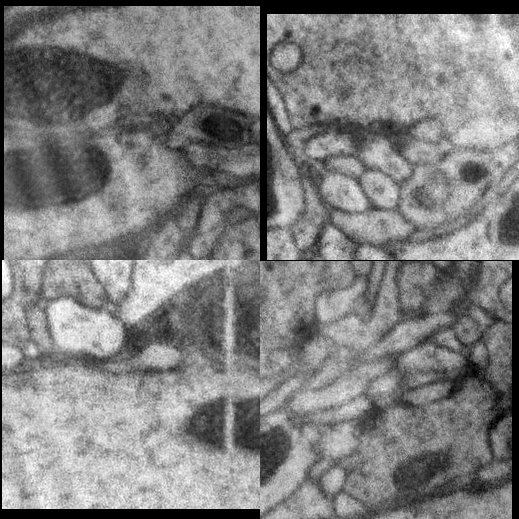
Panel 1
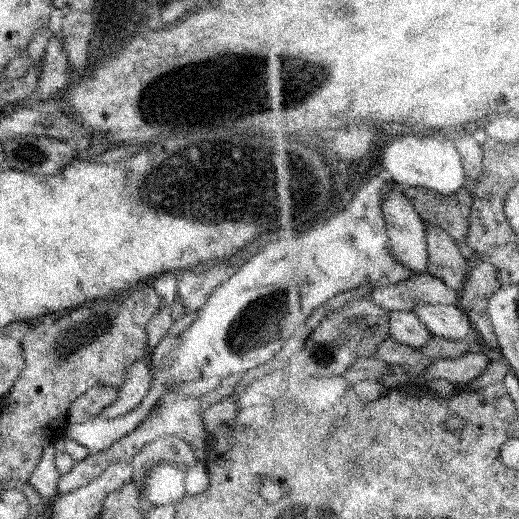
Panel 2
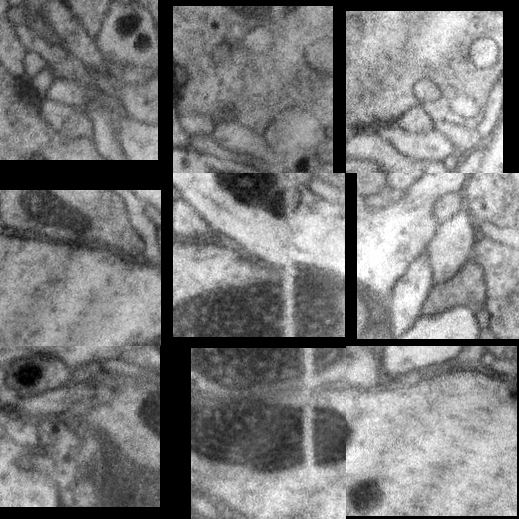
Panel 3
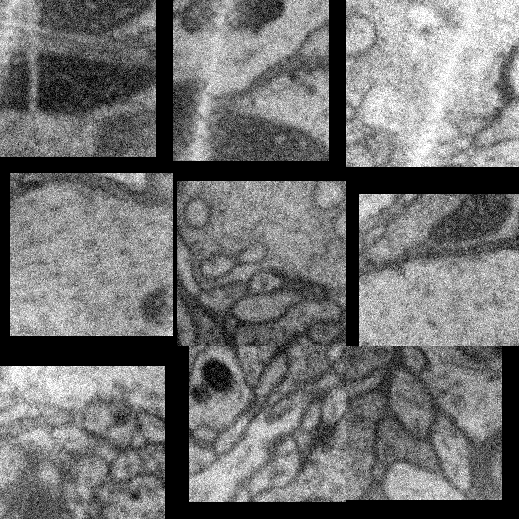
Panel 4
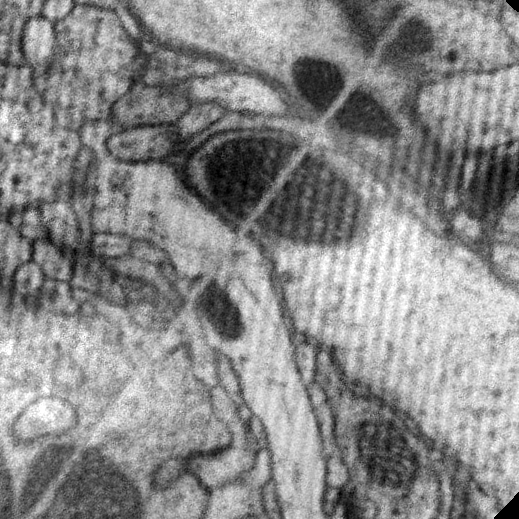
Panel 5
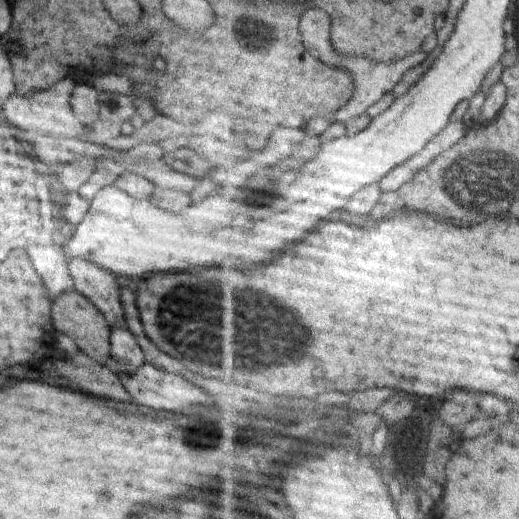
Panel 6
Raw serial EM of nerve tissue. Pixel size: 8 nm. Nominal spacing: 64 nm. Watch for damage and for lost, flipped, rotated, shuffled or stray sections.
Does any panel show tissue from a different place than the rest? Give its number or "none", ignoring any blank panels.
none

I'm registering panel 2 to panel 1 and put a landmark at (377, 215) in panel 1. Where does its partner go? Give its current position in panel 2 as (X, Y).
(411, 304)

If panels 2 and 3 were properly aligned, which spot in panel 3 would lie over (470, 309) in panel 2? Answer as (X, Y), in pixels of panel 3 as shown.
(477, 184)

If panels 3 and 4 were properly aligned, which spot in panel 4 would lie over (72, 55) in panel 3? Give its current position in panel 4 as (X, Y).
(271, 406)

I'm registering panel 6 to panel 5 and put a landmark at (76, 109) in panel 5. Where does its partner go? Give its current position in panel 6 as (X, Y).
(21, 270)

